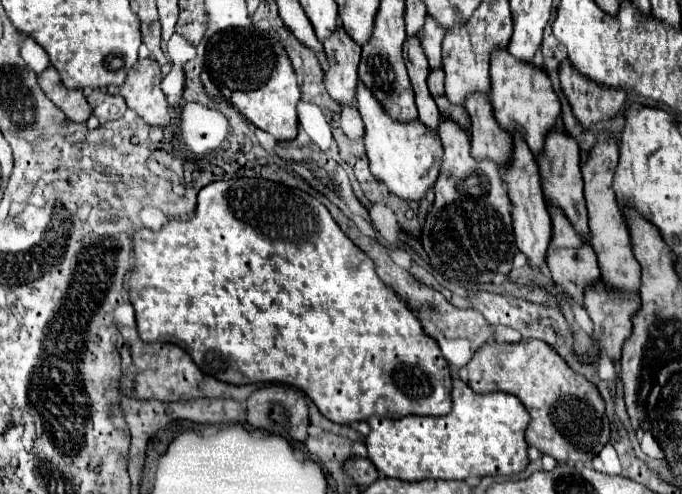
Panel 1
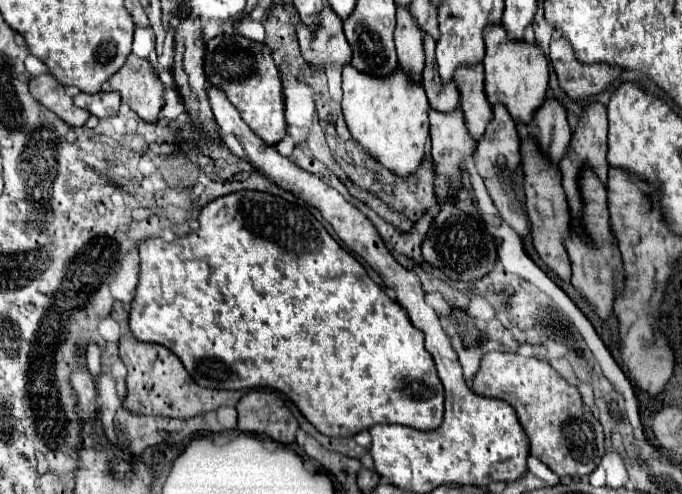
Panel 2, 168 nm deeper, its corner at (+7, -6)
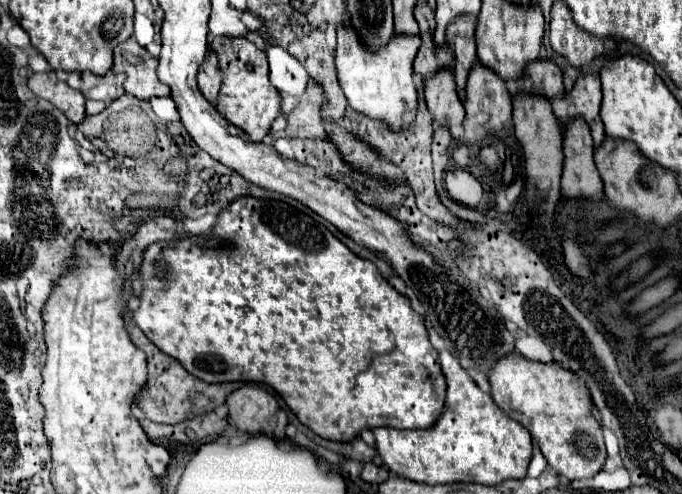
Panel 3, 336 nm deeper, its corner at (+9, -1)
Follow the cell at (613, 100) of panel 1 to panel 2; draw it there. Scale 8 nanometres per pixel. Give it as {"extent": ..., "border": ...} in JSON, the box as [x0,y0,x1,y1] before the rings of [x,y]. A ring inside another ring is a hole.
{"extent":[549,39,621,101],"border":[[[565,39],[551,41],[549,59],[557,73],[561,91],[567,93],[567,97],[573,101],[591,99],[603,93],[621,75],[619,67],[615,69],[611,65],[581,65]]]}

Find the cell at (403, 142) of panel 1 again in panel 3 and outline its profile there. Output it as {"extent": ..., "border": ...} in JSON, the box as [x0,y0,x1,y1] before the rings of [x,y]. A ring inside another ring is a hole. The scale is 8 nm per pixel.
{"extent":[335,28,421,130],"border":[[[337,28],[335,64],[339,72],[339,84],[353,110],[387,122],[393,130],[405,130],[417,114],[417,88],[413,82],[413,60],[421,46],[419,36],[393,36],[389,46],[381,52],[369,52],[361,48],[357,32],[353,28]]]}

